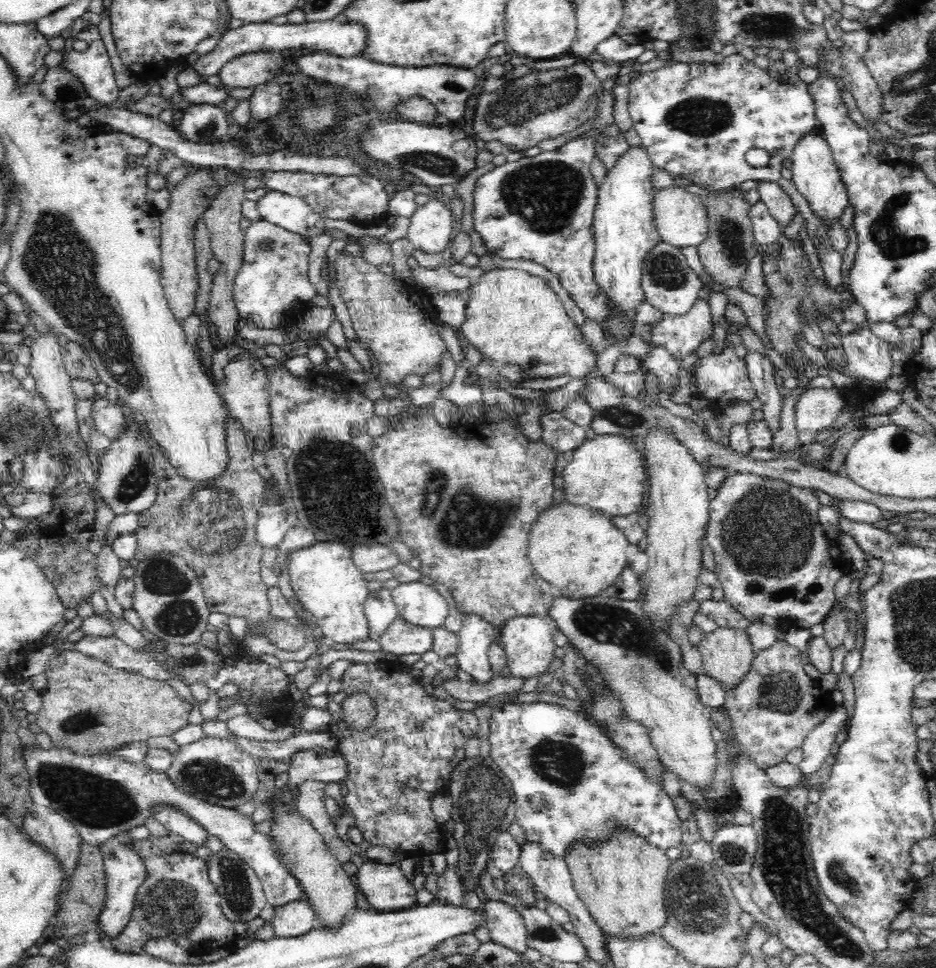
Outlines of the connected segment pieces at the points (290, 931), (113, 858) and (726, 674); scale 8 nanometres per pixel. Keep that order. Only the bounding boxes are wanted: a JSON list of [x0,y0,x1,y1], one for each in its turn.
[[270,900,314,938],[94,832,148,945],[697,628,755,690]]

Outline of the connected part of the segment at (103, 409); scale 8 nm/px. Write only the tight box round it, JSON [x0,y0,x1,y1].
[90,394,125,440]

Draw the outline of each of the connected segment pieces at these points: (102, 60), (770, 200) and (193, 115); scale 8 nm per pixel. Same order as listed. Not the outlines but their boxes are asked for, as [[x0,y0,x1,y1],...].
[[59,26,121,106],[757,180,796,230],[177,101,228,144]]

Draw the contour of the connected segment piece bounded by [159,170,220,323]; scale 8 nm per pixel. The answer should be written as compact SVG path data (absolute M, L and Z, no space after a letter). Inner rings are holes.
M196 170L194 174L180 180L172 192L172 200L167 208L160 211L161 220L161 286L170 305L174 318L180 323L194 315L196 293L198 293L198 271L194 235L196 226L209 210L210 203L218 196L218 186L206 170ZM200 218L200 220L198 220Z

